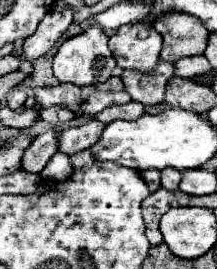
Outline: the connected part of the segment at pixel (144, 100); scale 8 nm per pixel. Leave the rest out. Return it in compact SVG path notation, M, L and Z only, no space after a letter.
M160 60L150 72L124 70L122 82L124 82L124 90L130 94L132 100L144 106L154 106L162 102L166 84L172 76L174 76L174 66L170 62Z

